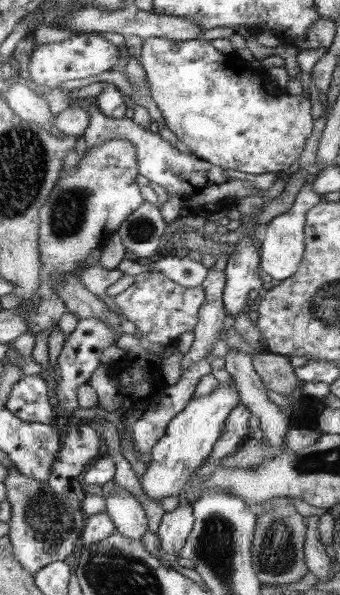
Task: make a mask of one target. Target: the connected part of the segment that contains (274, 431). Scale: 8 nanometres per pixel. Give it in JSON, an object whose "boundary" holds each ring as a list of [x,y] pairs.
{"boundary":[[[229,351],[223,357],[226,360],[225,370],[229,372],[235,387],[237,387],[239,402],[243,403],[243,406],[251,411],[251,414],[257,415],[257,419],[259,419],[259,428],[264,432],[264,439],[269,440],[269,443],[273,447],[282,449],[283,453],[287,452],[283,450],[282,443],[290,428],[289,420],[285,412],[281,410],[281,407],[273,403],[268,397],[266,387],[253,368],[253,354],[243,351]]]}

